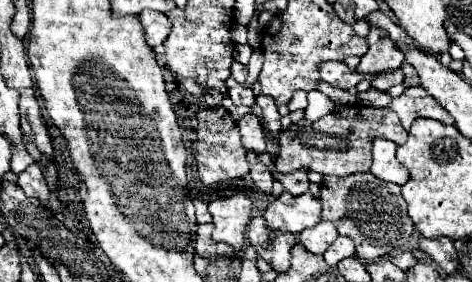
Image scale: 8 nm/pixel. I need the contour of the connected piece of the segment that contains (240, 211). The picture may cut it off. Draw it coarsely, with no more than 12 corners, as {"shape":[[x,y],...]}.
{"shape":[[238,193],[208,203],[212,239],[242,249],[252,201]]}

